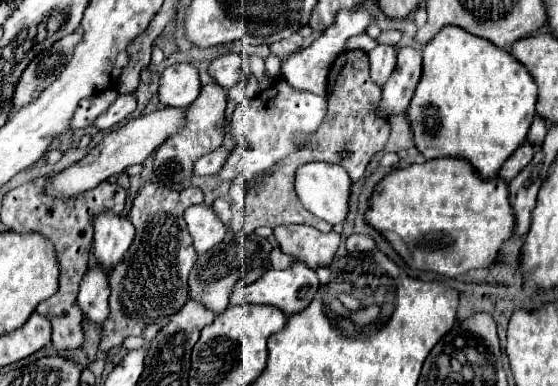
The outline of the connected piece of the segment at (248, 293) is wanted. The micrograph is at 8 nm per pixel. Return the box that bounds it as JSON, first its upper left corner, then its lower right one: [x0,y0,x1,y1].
[230,261,318,315]

